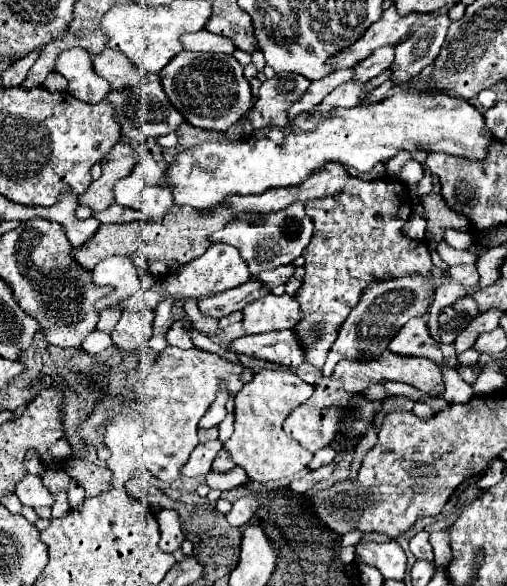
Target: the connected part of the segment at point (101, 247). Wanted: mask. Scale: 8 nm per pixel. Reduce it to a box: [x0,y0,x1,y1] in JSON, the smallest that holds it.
[72,206,236,270]

